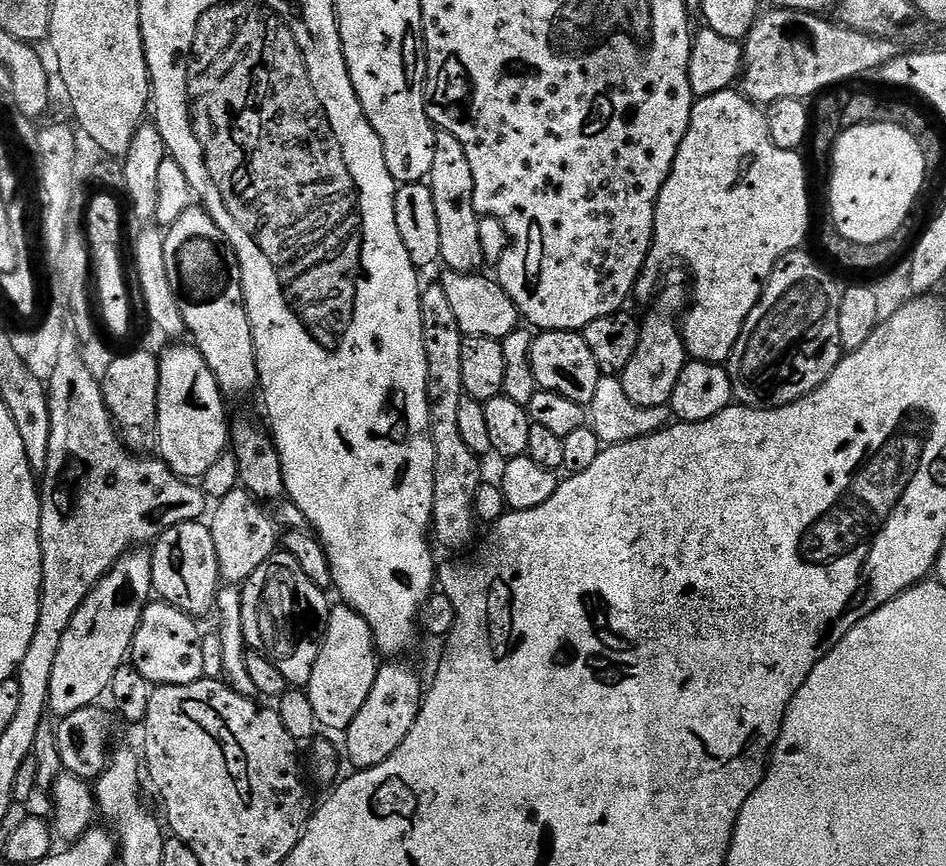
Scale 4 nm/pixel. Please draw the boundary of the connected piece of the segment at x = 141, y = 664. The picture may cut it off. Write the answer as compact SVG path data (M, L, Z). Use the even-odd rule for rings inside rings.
M152 602L144 609L130 653L130 663L154 686L186 686L205 679L202 668L202 630L193 617L165 602Z

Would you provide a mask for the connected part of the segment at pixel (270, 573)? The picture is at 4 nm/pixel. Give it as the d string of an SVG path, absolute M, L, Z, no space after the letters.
M278 550L243 585L244 594L244 637L248 648L255 655L262 656L278 669L290 686L307 686L310 674L314 674L314 662L318 662L318 650L324 641L328 625L328 609L325 589L319 588L302 570L299 562L290 553Z

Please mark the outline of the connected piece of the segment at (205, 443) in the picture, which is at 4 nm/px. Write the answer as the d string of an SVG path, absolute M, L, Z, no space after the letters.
M176 342L159 353L158 456L169 470L189 482L199 481L218 462L230 444L230 416L224 413L226 397L194 346Z

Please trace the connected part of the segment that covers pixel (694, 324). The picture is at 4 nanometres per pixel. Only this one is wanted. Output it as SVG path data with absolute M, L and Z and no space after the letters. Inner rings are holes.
M729 90L699 97L692 105L690 126L686 130L686 138L682 138L682 146L678 146L678 154L674 158L672 173L666 178L656 203L656 221L652 231L651 259L668 260L673 256L685 264L683 267L690 273L690 307L688 317L682 320L684 346L693 360L710 362L721 366L727 365L730 354L742 334L742 326L746 318L750 318L750 310L760 301L760 296L768 284L774 266L786 254L797 251L800 244L808 236L808 172L804 169L804 160L799 151L782 150L782 146L774 146L774 138L770 138L770 126L765 109L753 100L747 100L739 90Z

